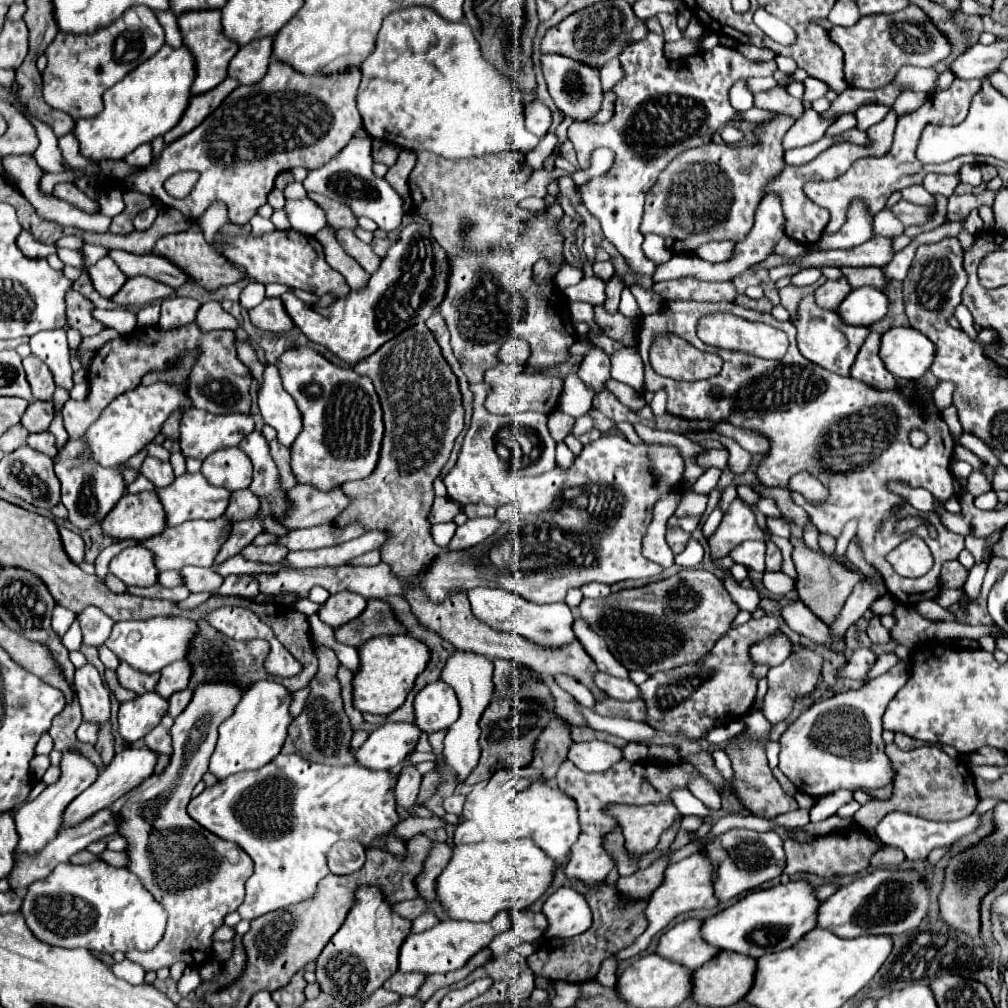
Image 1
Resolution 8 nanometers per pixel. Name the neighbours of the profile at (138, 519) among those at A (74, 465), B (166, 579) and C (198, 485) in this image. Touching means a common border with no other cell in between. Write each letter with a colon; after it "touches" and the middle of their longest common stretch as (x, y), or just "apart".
A: touches (113, 506)
B: apart
C: touches (161, 506)

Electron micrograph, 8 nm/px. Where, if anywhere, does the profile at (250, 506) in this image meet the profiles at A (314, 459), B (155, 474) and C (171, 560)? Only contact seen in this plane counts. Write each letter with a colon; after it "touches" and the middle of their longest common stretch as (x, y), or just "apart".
A: apart
B: apart
C: touches (228, 519)

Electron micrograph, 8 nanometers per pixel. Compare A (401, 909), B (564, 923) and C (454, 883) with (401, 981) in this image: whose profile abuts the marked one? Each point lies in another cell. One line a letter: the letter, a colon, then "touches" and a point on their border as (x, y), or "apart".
A: apart
B: apart
C: apart

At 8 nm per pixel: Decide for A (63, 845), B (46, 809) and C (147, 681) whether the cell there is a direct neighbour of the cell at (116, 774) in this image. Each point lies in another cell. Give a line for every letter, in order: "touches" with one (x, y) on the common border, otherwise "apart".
A: touches (85, 819)
B: touches (76, 796)
C: apart

